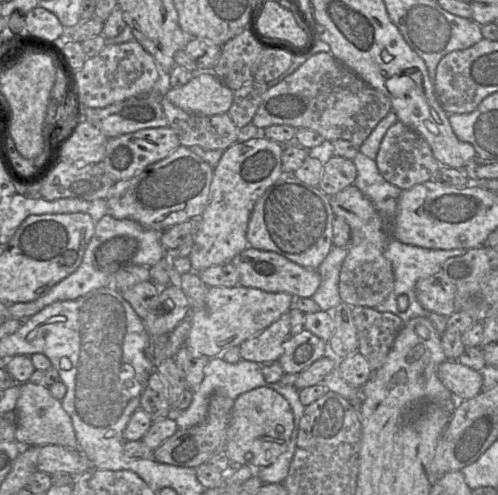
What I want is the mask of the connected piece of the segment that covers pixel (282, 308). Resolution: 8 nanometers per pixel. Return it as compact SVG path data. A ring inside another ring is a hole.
M208 287L204 304L190 312L191 329L185 346L196 357L221 356L231 347L239 347L247 339L260 333L290 310L295 297L288 293L271 293L251 287Z

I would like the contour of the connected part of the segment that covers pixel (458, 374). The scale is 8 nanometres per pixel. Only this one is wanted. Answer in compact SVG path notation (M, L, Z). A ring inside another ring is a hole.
M444 361L437 374L442 384L458 401L472 399L482 392L482 374L457 361Z

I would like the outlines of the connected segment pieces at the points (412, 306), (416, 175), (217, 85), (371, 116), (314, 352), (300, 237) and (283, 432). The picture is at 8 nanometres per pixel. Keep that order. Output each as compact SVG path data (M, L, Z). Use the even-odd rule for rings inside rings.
M391 239L385 256L392 264L394 272L394 287L388 297L374 308L381 313L391 312L395 314L403 321L404 324L415 317L425 317L430 320L437 333L441 337L447 329L447 317L425 310L416 298L415 285L419 280L437 273L441 269L442 264L447 259L451 257L462 256L467 252L468 249L465 248L451 250L426 249L413 245L403 244L396 239ZM401 295L408 297L408 307L405 311L400 311L397 306L397 298Z
M397 121L386 131L375 159L381 176L402 191L430 181L440 167L426 140L417 132Z
M212 71L194 73L187 84L167 90L164 97L187 113L213 116L227 113L234 91L223 84Z
M319 52L282 82L268 88L251 123L261 129L273 125L307 128L319 133L327 143L346 140L360 147L390 111L388 97L365 83L330 52Z
M303 330L283 345L284 352L278 359L285 374L299 374L311 364L328 354L328 344L308 330Z
M284 174L256 201L248 222L248 245L275 252L301 267L317 270L333 247L334 219L329 197L318 186L307 185L293 174Z
M268 387L252 389L235 399L226 431L224 452L232 465L269 466L286 450L293 427L292 409L282 395Z

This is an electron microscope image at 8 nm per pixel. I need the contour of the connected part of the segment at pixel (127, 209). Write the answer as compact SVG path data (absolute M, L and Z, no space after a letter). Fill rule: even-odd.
M185 146L127 180L115 182L106 198L107 214L130 219L147 229L166 229L199 218L209 201L214 168Z

